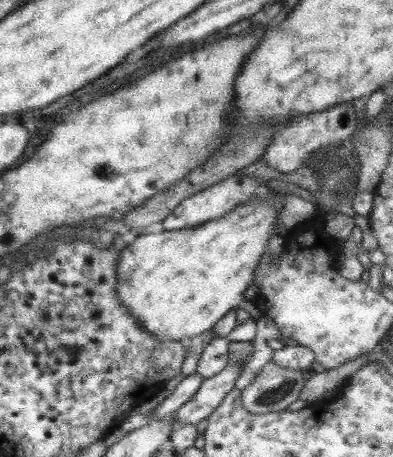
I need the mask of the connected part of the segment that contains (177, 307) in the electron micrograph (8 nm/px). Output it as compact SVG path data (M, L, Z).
M275 192L269 198L237 204L225 217L196 227L138 235L120 251L120 264L116 266L118 299L124 309L160 342L183 342L211 330L226 314L238 308L245 300L244 291L253 286L254 274L266 254L268 240L277 235L278 212L285 196Z

